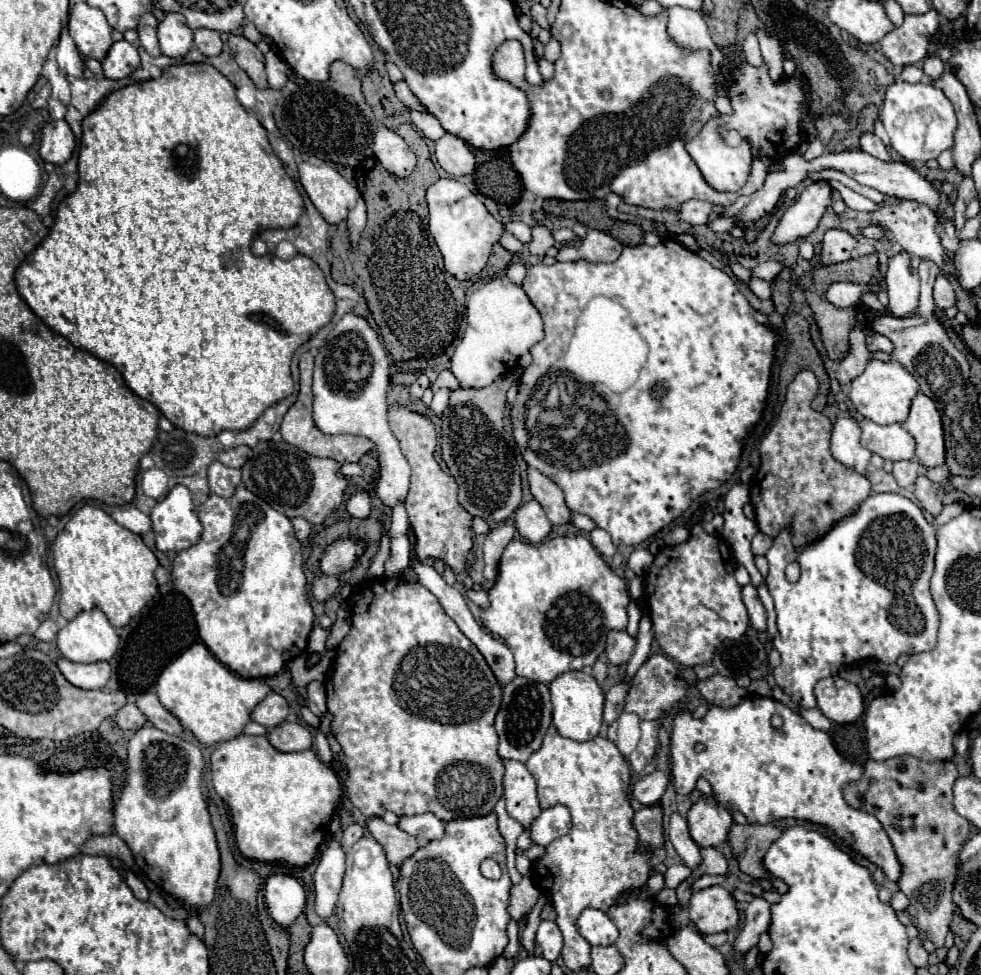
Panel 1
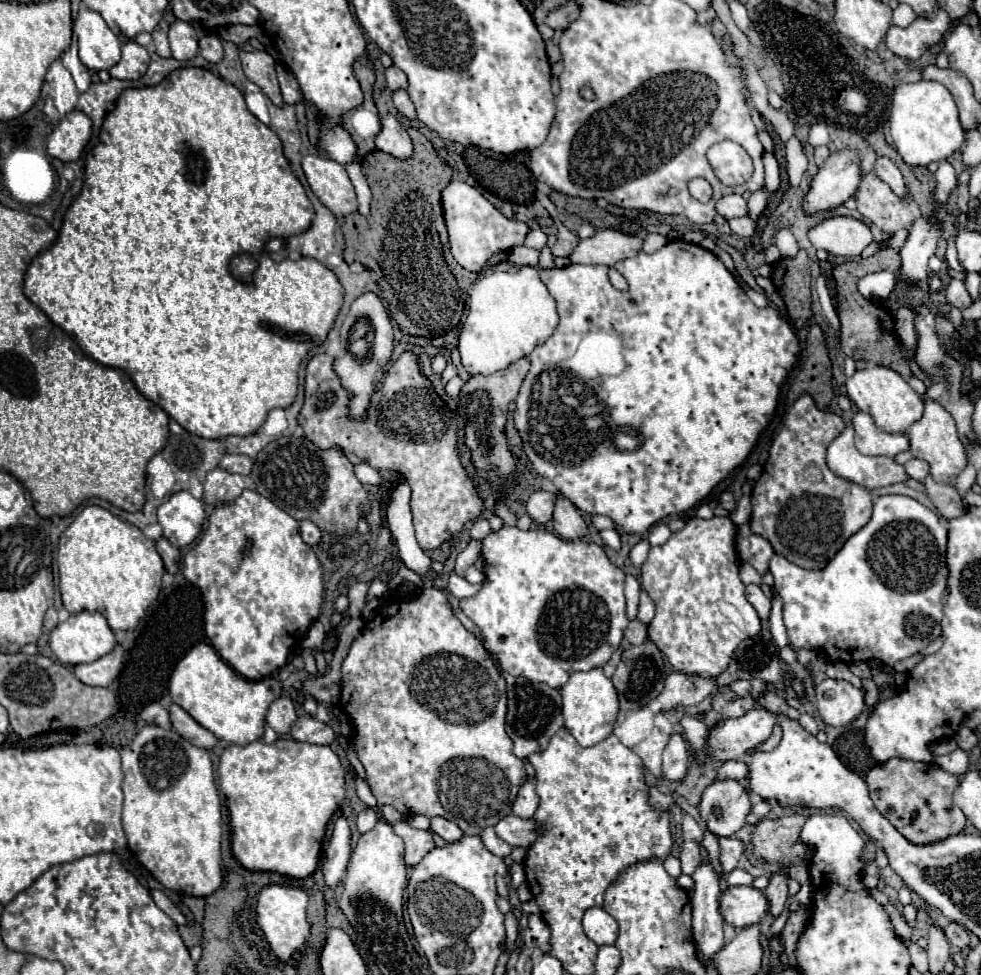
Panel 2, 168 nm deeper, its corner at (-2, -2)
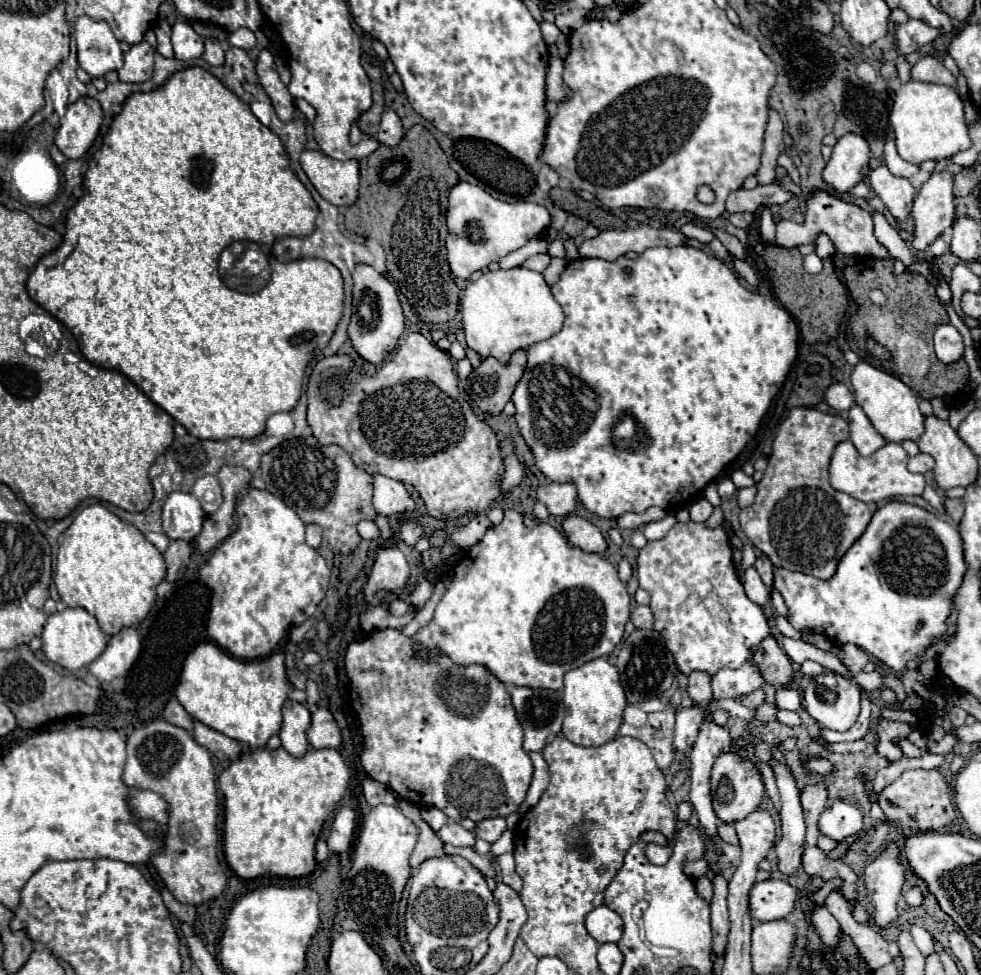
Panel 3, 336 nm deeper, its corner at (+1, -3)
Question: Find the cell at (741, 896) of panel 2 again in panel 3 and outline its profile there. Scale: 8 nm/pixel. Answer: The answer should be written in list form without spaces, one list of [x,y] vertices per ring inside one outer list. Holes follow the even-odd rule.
[[[767,879],[751,887],[751,919],[773,921],[783,919],[795,905],[795,889],[781,879]]]

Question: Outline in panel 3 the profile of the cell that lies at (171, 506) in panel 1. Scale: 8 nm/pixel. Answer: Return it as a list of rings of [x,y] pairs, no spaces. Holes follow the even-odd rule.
[[[175,491],[165,499],[161,511],[161,523],[169,539],[193,541],[201,531],[203,519],[205,511],[191,493]]]

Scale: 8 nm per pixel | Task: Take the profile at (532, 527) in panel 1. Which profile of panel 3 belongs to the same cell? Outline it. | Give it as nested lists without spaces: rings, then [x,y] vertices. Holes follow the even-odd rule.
[[[547,483],[537,489],[537,501],[541,501],[551,515],[565,517],[573,513],[577,505],[577,491],[573,483]]]

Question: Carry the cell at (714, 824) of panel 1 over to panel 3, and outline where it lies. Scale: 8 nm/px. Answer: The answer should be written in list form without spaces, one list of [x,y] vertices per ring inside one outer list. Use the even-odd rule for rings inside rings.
[[[723,753],[711,771],[711,797],[713,797],[713,809],[715,815],[723,823],[735,823],[739,819],[745,819],[751,811],[755,811],[763,801],[763,781],[757,773],[757,769],[749,763],[739,759],[735,753]]]

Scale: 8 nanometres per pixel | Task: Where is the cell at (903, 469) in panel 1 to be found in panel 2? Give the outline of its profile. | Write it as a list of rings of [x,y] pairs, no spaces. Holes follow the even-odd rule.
[[[912,458],[904,466],[906,466],[906,472],[910,474],[910,478],[920,480],[920,482],[930,474],[930,464],[926,460],[920,460],[920,458]]]

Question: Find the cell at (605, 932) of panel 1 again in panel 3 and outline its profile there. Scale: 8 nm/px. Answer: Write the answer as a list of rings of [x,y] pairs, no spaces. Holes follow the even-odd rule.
[[[601,905],[585,917],[585,927],[597,943],[617,943],[623,935],[621,917],[609,907]]]

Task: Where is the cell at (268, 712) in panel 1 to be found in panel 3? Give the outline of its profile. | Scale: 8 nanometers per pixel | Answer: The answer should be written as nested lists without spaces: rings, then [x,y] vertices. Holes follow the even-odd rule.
[[[287,699],[283,705],[283,725],[279,731],[279,739],[281,747],[295,757],[301,757],[309,749],[309,743],[305,739],[305,729],[311,723],[309,715],[311,713],[305,705],[291,699]]]

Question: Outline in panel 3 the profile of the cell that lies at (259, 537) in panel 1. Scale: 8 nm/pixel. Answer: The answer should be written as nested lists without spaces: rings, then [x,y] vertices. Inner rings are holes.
[[[249,489],[239,499],[235,515],[237,529],[213,549],[213,555],[197,571],[201,581],[211,589],[207,635],[231,657],[255,661],[279,651],[283,639],[289,637],[289,631],[315,613],[329,587],[331,571],[325,559],[305,543],[305,523],[275,495]]]

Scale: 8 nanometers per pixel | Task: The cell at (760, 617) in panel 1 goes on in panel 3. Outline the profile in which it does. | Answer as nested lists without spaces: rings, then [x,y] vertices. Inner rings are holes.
[[[753,567],[745,571],[745,583],[743,583],[743,587],[745,587],[745,595],[747,595],[753,603],[757,603],[759,607],[763,607],[763,605],[769,601],[769,591],[767,591],[767,587],[763,585],[761,577],[757,575],[757,571],[755,571]]]

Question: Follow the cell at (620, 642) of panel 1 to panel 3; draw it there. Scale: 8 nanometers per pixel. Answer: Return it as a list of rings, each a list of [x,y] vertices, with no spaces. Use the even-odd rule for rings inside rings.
[[[637,605],[631,611],[631,621],[633,621],[635,629],[651,629],[653,627],[653,615],[651,615],[649,607],[645,607],[645,605]]]

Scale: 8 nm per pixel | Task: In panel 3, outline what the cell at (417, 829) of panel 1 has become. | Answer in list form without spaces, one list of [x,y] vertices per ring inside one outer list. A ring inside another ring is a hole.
[[[453,821],[439,829],[439,837],[443,839],[443,843],[457,845],[457,847],[473,847],[473,843],[475,843],[475,835]]]

